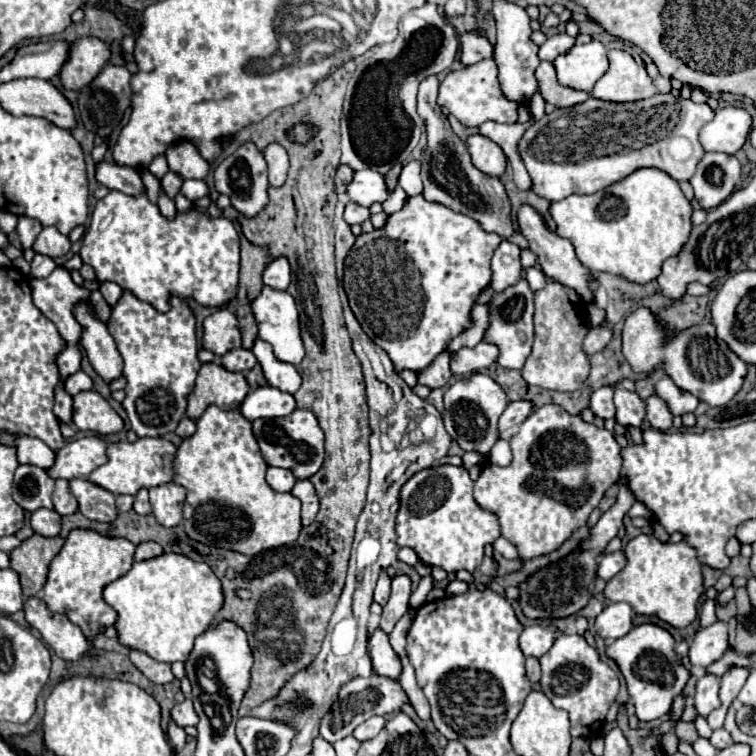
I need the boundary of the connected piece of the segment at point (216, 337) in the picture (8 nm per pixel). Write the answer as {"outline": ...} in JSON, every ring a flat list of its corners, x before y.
{"outline":[[227,308,215,310,211,316,207,316,203,328,205,328,203,348,217,356,223,356,225,352,241,346,241,332,237,318]]}

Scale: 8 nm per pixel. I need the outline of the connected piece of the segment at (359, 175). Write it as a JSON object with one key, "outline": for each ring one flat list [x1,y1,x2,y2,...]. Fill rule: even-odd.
{"outline":[[359,170,355,172,351,184,347,184,347,196,351,202,361,206,371,206,375,202,385,202,389,192,385,180,375,170]]}

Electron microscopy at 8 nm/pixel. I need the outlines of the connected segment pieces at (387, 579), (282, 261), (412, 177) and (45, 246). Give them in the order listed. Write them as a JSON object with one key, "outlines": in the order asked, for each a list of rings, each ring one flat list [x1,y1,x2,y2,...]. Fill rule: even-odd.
{"outlines":[[[381,572,379,580,377,580,377,588,375,588,373,598,375,598,375,602,379,602,381,606,385,606,387,600,389,600,389,596,391,596,391,576,387,576,387,572]],[[285,256,273,258,265,272,263,272,263,284,277,288,277,290,287,290,287,286,291,284,291,268,289,268,289,260]],[[417,160,403,166,403,172,399,176,399,186,407,192,407,196,417,196,423,192,423,182,419,172,421,172,421,164]],[[43,228,33,244,33,250,37,254,45,254,49,258,65,256,69,252,69,248,71,248,69,238,63,236,57,228]]]}

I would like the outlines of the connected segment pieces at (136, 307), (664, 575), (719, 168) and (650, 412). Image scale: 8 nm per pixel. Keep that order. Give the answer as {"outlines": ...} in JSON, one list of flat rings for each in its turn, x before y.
{"outlines":[[[125,292,117,306,111,308,107,328,125,362,123,376,127,378,127,396,123,400,123,408,133,430,139,438,175,432,179,420,185,416,187,396,193,390,195,376,201,368,197,358,193,312,179,298,173,298,171,310,161,314,151,304]],[[635,536,623,548,627,564,605,586,603,596,611,602,627,602,637,614,657,616,675,628,689,626,697,616,697,600,703,594,701,564,695,550,685,544,663,544,655,536]],[[707,152,691,178,695,200,711,210,741,186,741,164,735,156]],[[649,396,645,400,647,404,647,420,651,424,651,428,657,428,657,430,669,430,671,428,671,412,669,412,669,406,659,398,659,396]]]}

